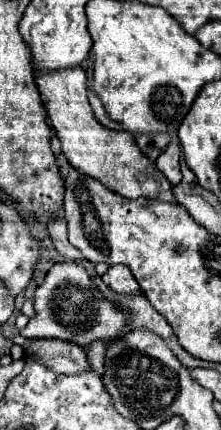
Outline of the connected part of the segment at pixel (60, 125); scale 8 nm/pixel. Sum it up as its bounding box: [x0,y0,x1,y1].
[35,66,179,206]

